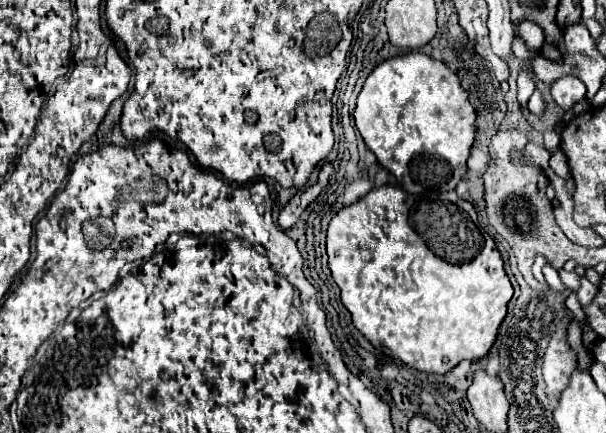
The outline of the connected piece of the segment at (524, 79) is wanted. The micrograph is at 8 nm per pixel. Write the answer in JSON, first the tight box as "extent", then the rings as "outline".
{"extent":[517,71,536,108],"outline":[[[521,71],[517,79],[517,99],[523,108],[526,108],[530,96],[536,89],[532,73]]]}

